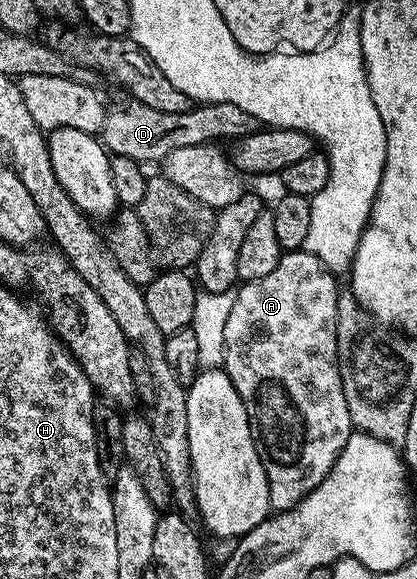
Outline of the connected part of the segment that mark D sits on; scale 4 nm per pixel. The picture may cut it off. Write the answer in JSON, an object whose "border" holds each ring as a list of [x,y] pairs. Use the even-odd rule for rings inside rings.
{"border":[[[126,102],[108,110],[103,122],[101,142],[112,156],[129,157],[142,165],[162,164],[169,157],[169,153],[173,153],[173,149],[223,141],[219,139],[238,141],[244,135],[252,135],[261,127],[257,117],[245,113],[245,109],[240,109],[237,105],[228,103],[193,105],[185,113],[157,113],[157,109],[149,109],[149,105]]]}

